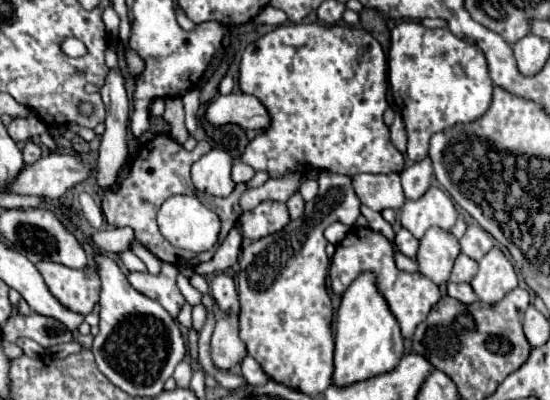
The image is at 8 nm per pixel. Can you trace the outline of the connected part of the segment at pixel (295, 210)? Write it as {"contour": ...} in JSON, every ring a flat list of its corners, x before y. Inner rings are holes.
{"contour":[[295,193,295,195,287,201,287,209,289,209,289,217,291,217,291,219,297,219,297,217,303,215,305,203,303,203,303,199,301,199,299,193]]}

